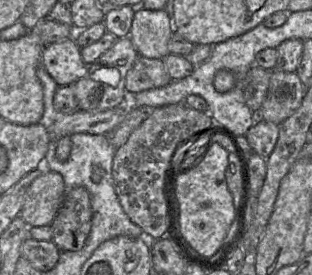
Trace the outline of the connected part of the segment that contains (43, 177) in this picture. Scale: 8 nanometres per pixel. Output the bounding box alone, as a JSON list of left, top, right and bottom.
[21,171,66,226]

